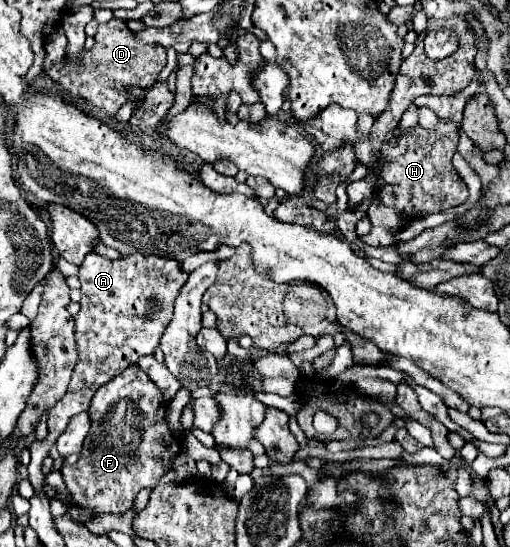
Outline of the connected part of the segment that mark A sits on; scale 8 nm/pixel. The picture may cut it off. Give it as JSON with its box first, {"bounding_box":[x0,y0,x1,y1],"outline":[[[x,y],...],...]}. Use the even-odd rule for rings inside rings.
{"bounding_box":[27,253,187,495],"outline":[[[91,253],[79,267],[79,281],[83,295],[81,311],[73,317],[77,321],[75,339],[77,339],[79,361],[73,369],[67,393],[51,409],[47,421],[49,425],[47,437],[43,441],[33,441],[29,447],[31,463],[27,465],[27,469],[29,469],[29,481],[37,495],[45,495],[45,473],[41,469],[43,461],[45,457],[49,457],[49,449],[57,441],[59,433],[65,431],[71,417],[87,411],[97,387],[109,383],[115,375],[135,365],[141,355],[151,355],[157,349],[161,335],[167,329],[167,323],[171,321],[175,297],[179,295],[183,283],[187,281],[187,273],[181,271],[179,261],[157,255],[145,257],[141,253],[133,253],[117,261],[111,261],[99,253]],[[151,303],[159,305],[159,313],[149,313]],[[93,321],[99,321],[99,327],[95,327]]]}

